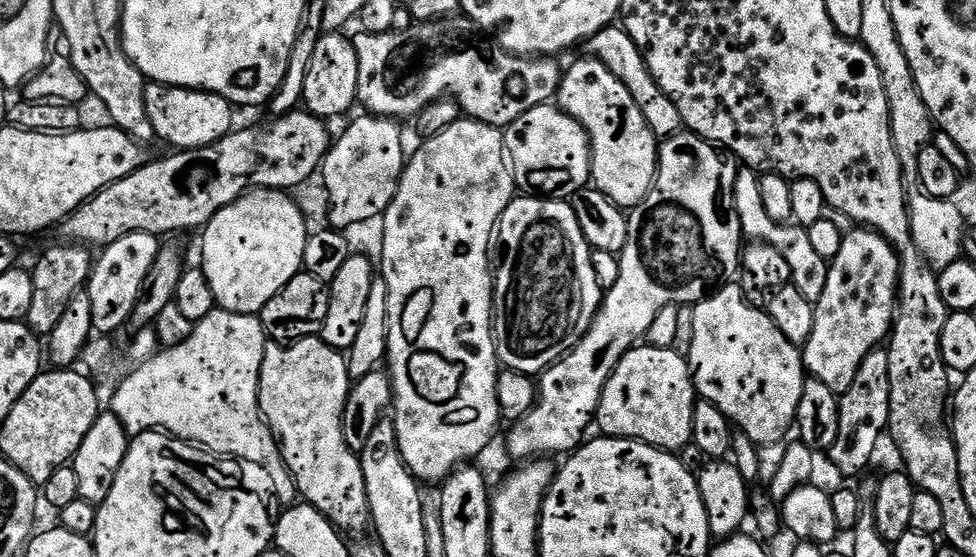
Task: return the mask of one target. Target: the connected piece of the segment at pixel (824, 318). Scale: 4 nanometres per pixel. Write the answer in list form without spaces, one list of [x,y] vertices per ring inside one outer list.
[[[863,226],[853,227],[850,232],[844,234],[842,250],[838,250],[836,257],[828,265],[826,290],[822,290],[822,298],[818,298],[814,305],[814,330],[802,346],[807,375],[813,380],[822,381],[830,391],[837,394],[850,390],[856,372],[865,358],[889,339],[896,319],[899,287],[900,256],[887,238]]]

